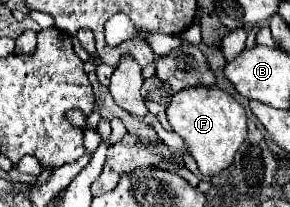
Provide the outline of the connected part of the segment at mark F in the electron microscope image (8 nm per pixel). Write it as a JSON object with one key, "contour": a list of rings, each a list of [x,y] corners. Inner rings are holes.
{"contour":[[[198,86],[198,88],[186,88],[178,94],[172,96],[172,102],[166,110],[168,114],[168,122],[172,126],[172,130],[184,140],[188,154],[196,160],[198,170],[204,176],[216,176],[220,174],[224,168],[228,168],[234,162],[234,154],[240,148],[240,144],[246,138],[246,114],[244,108],[240,106],[240,102],[236,98],[232,98],[228,92],[220,90],[218,86]]]}

